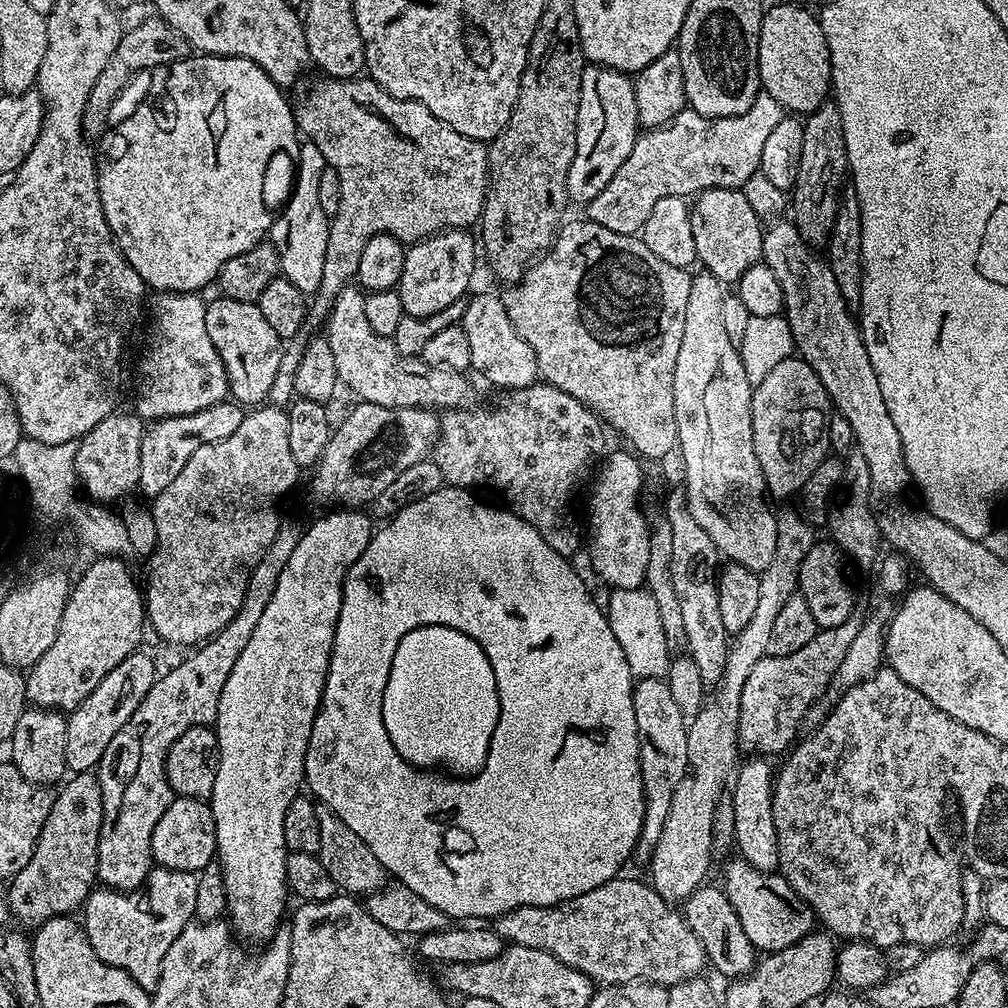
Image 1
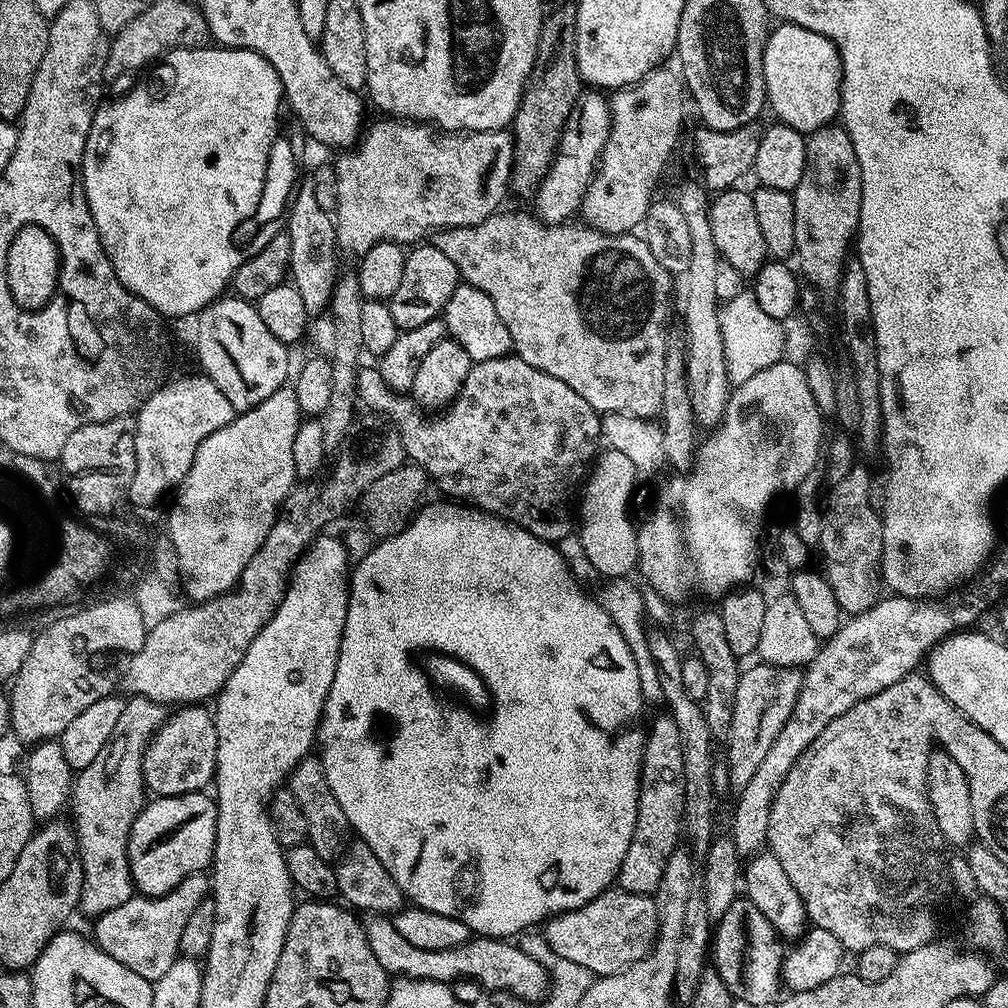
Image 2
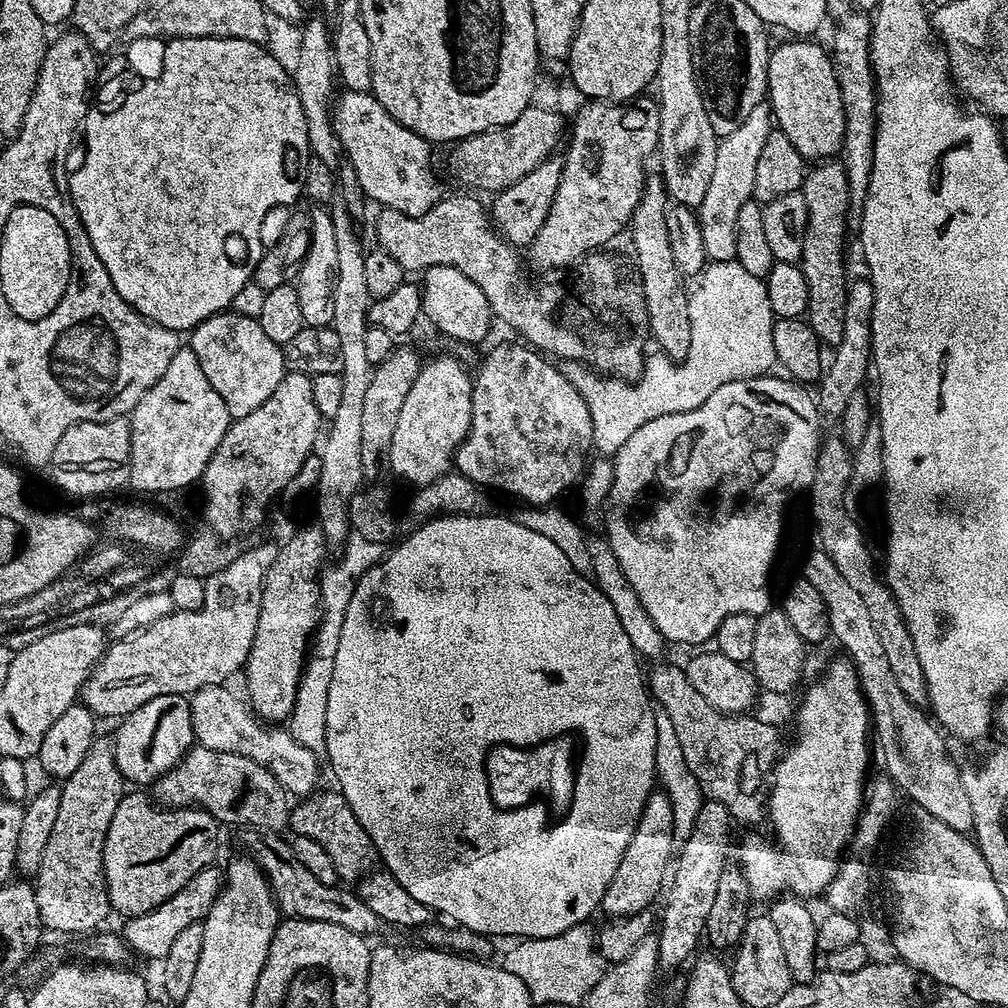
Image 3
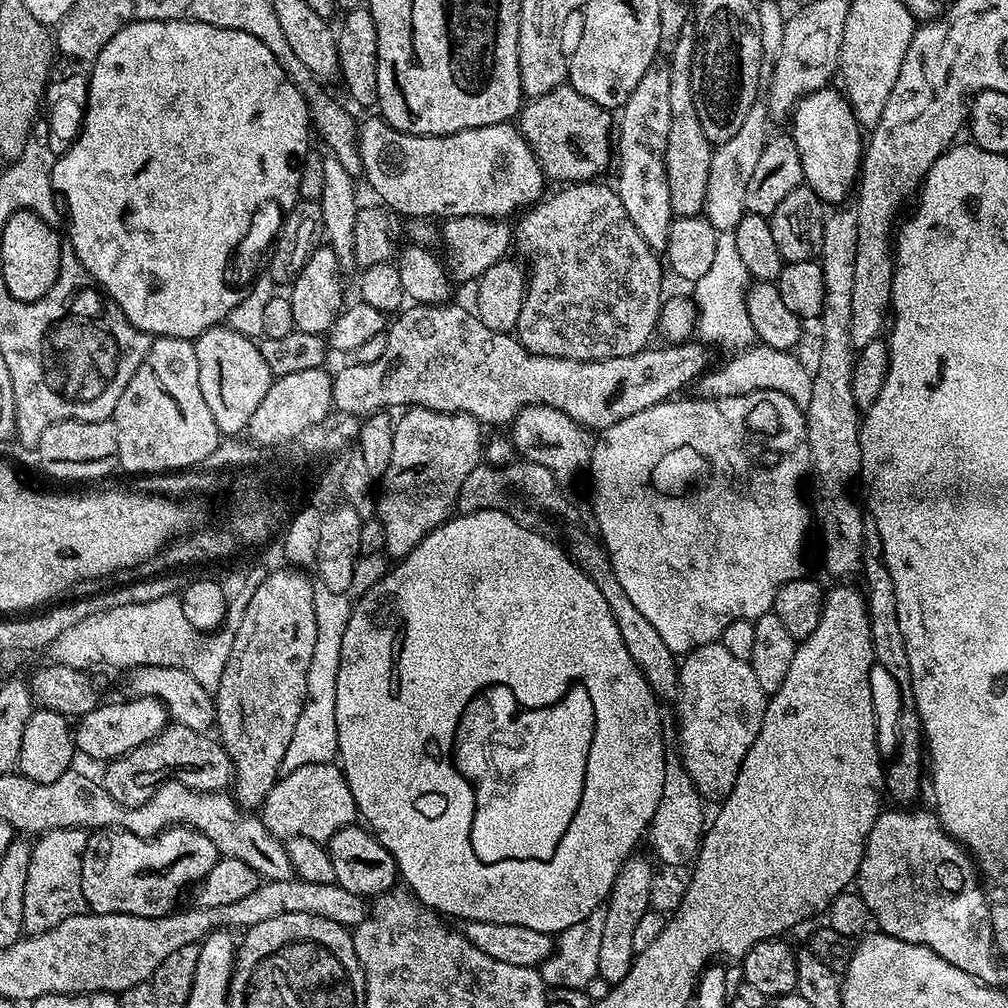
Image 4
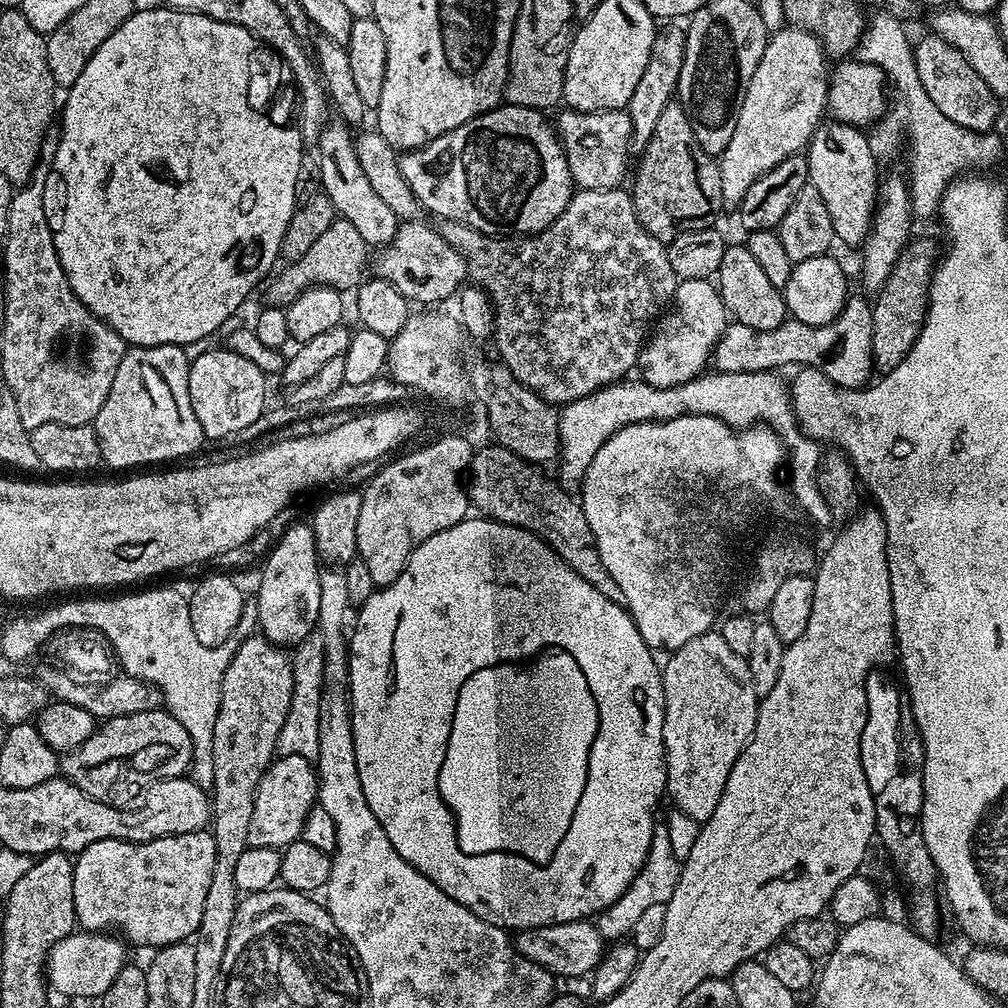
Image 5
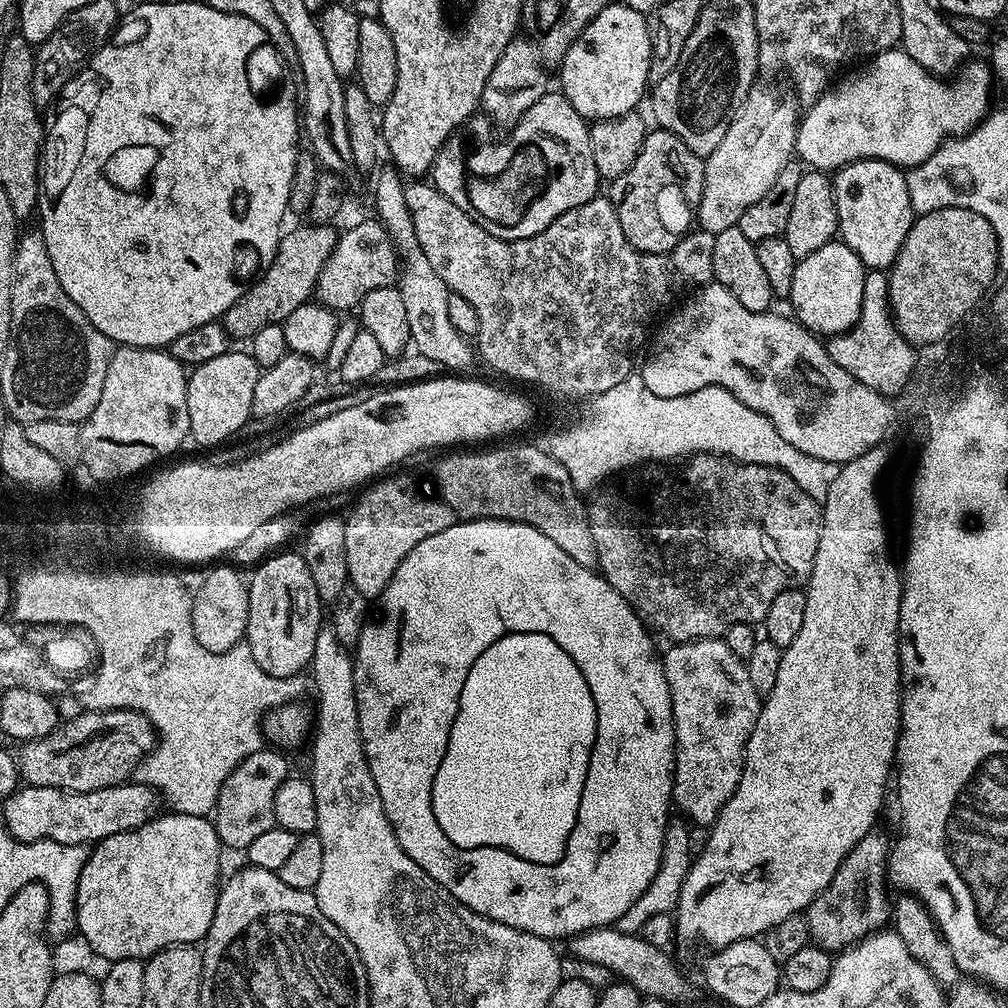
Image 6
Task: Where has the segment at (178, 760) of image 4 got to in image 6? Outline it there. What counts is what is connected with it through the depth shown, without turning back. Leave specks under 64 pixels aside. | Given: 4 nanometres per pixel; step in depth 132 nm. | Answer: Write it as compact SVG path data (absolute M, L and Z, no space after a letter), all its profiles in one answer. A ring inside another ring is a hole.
M125 708L110 710L109 712L89 712L87 710L77 711L77 716L72 716L63 721L59 728L56 728L41 740L30 740L19 745L18 763L20 765L20 778L25 785L34 788L61 788L64 792L89 792L90 790L102 790L103 788L113 788L115 784L125 783L135 773L136 767L144 761L145 756L156 747L158 739L156 729L152 723L146 719L143 712L131 712Z

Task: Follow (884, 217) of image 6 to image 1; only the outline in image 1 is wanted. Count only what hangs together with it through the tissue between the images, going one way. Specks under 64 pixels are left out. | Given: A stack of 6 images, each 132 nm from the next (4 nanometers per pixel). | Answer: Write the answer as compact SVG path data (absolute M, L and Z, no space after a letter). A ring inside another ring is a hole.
M776 4L764 13L758 46L760 87L792 114L807 114L829 99L832 59L815 15L796 4Z

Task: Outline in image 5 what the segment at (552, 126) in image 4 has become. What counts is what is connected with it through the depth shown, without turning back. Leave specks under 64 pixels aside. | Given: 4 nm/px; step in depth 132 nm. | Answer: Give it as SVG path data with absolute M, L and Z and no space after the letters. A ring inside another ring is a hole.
M623 108L605 112L573 112L564 110L554 127L564 147L566 162L570 166L573 185L577 189L610 190L621 187L624 175L629 175L628 156L632 152L632 123L630 114Z

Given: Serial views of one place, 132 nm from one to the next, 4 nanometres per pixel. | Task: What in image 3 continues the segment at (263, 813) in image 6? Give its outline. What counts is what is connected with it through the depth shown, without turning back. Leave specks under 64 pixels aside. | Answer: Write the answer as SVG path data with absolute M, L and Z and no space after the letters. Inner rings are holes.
M317 790L312 795L303 797L297 803L300 805L291 809L290 828L295 835L314 838L314 842L318 842L322 850L330 854L330 862L334 862L334 870L341 881L359 882L373 871L378 860L376 848L366 830L362 830L362 822L354 818L354 810L350 810L346 798L339 790L331 791Z

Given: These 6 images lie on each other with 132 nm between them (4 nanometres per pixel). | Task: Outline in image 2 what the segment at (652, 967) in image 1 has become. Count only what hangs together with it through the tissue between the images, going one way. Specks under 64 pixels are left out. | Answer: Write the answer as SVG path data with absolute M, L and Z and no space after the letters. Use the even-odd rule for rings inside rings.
M619 886L608 888L578 910L549 916L542 925L543 938L554 954L590 970L596 978L618 974L652 951L657 930L655 899L623 892Z

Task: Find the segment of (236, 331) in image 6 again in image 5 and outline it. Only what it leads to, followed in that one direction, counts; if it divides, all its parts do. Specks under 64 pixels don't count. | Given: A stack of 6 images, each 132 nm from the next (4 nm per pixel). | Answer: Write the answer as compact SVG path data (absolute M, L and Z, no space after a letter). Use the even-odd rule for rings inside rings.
M337 218L330 226L330 230L319 236L314 241L314 246L310 246L310 250L306 250L306 254L302 254L302 258L285 263L275 273L276 281L272 285L269 283L268 296L273 305L286 306L290 302L294 302L294 298L298 298L306 291L307 288L315 288L323 286L326 288L338 288L341 290L355 289L357 285L365 279L366 265L370 260L370 245L362 238L362 234L358 234L358 230L354 230L354 226L350 226L350 222Z

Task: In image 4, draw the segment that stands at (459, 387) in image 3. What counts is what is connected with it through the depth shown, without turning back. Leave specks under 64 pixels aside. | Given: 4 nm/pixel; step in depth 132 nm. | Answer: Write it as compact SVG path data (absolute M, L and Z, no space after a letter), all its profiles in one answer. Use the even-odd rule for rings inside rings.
M415 406L409 407L408 412L401 420L395 421L392 430L392 449L388 451L388 459L386 467L382 472L382 483L384 485L380 488L380 497L375 497L375 519L380 521L382 529L382 544L386 549L387 555L392 558L403 558L420 543L422 538L426 538L429 532L434 531L439 524L444 523L457 511L457 500L459 498L459 491L462 490L462 482L465 481L466 476L470 474L470 470L474 470L482 462L482 440L480 444L480 431L482 425L479 420L475 420L472 416L467 416L464 412L435 412L429 408L417 408Z

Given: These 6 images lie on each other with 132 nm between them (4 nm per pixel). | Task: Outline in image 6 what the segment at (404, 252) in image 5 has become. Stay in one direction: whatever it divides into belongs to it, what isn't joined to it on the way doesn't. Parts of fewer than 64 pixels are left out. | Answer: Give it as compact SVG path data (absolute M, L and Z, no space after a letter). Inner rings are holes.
M370 218L337 235L334 250L318 274L314 296L333 312L344 314L347 308L355 309L370 290L393 287L400 273L401 260L388 232L378 219Z

